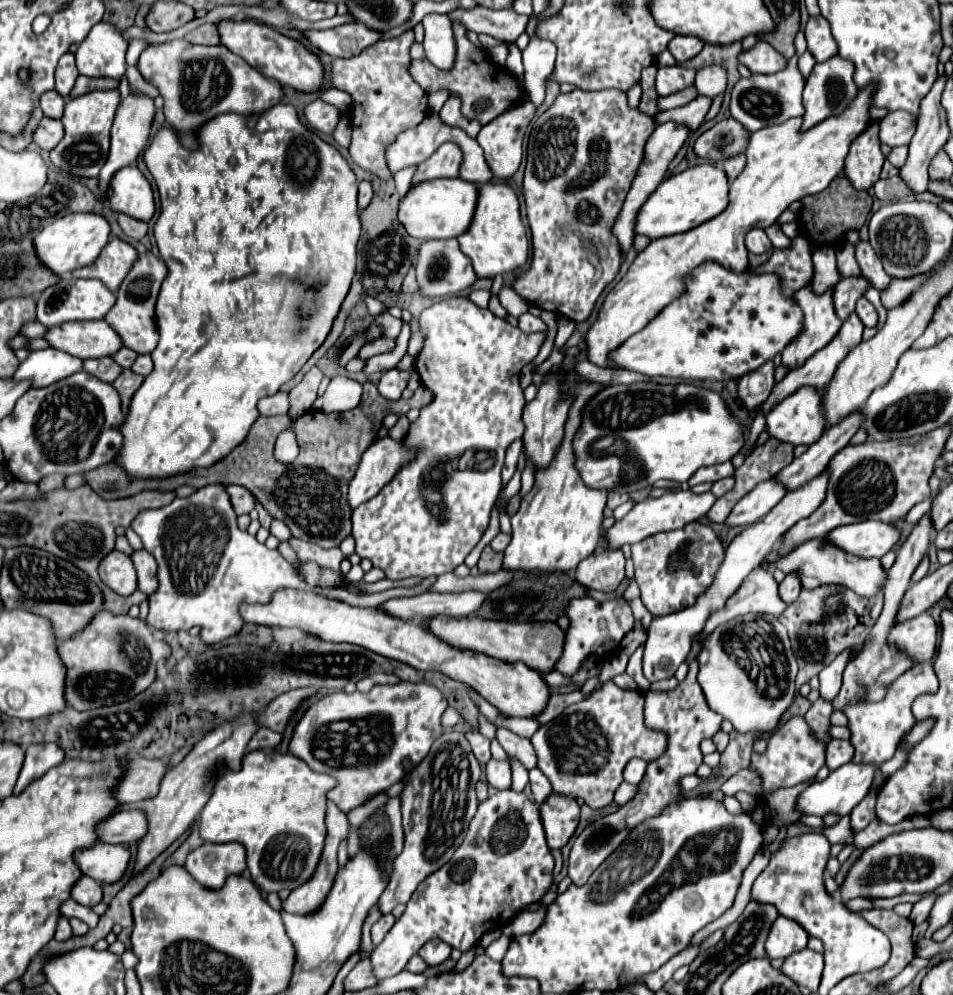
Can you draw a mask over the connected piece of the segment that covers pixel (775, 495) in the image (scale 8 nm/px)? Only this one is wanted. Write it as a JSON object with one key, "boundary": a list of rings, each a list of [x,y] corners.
{"boundary":[[[774,478],[756,486],[750,494],[746,494],[726,518],[726,526],[748,526],[762,520],[786,494],[786,488],[776,484]]]}

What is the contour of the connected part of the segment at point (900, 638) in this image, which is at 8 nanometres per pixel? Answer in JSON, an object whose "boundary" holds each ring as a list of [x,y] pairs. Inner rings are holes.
{"boundary":[[[920,614],[908,622],[896,624],[888,642],[898,646],[912,662],[930,662],[936,652],[936,622],[930,614]]]}

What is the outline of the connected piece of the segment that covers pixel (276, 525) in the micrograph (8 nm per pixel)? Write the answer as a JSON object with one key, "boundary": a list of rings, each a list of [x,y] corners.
{"boundary":[[[272,520],[272,526],[270,526],[270,534],[274,534],[278,540],[282,540],[282,542],[288,542],[288,540],[292,540],[294,536],[292,536],[292,532],[290,532],[290,528],[282,522],[282,520]]]}

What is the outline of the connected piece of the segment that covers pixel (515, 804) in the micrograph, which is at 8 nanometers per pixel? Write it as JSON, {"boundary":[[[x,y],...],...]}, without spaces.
{"boundary":[[[512,790],[496,792],[478,804],[478,812],[474,814],[468,834],[464,842],[456,848],[450,862],[446,862],[440,870],[430,874],[412,894],[406,904],[404,914],[396,920],[392,930],[384,936],[384,940],[372,950],[370,962],[376,978],[392,978],[404,970],[406,962],[418,954],[418,950],[432,938],[440,938],[458,950],[468,950],[476,944],[484,932],[504,926],[512,920],[526,904],[538,902],[552,884],[552,868],[554,858],[544,838],[544,828],[540,820],[540,812],[536,802],[530,802],[524,794],[516,794]]]}

